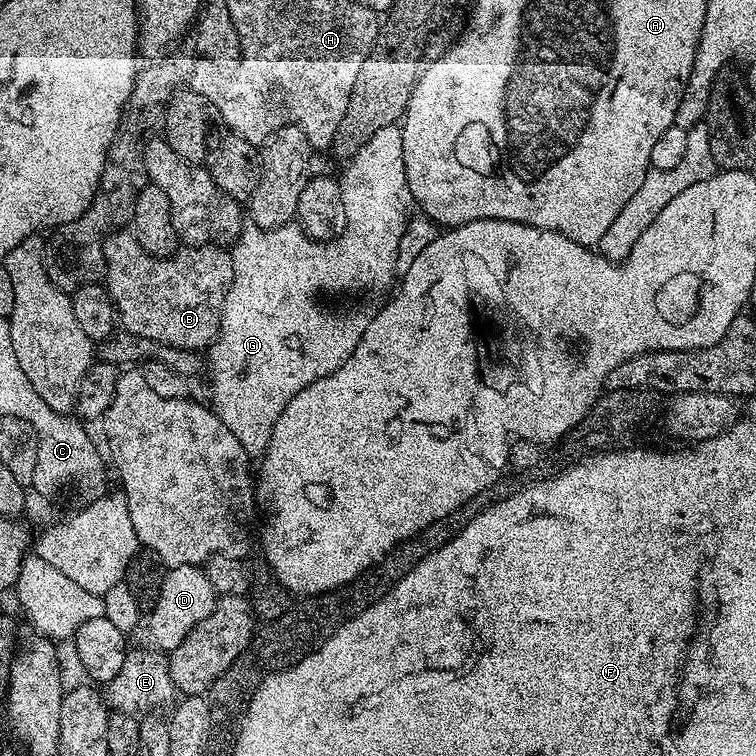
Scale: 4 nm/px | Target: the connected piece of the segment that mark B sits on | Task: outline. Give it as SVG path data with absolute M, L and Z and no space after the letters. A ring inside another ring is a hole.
M124 230L113 231L104 241L104 276L106 277L106 287L110 294L110 298L112 299L112 304L116 307L119 327L130 334L138 334L142 338L150 338L154 342L165 344L166 346L185 348L191 352L207 349L212 341L219 337L220 311L224 305L224 299L228 293L228 288L232 285L232 279L234 278L234 266L232 265L231 251L225 250L220 246L213 246L209 243L199 246L184 246L181 247L182 250L180 253L177 251L175 254L169 255L167 258L161 258L159 256L151 256L151 254L149 254L148 251L146 251L141 244L136 241L135 235L133 235L131 231L120 231Z

